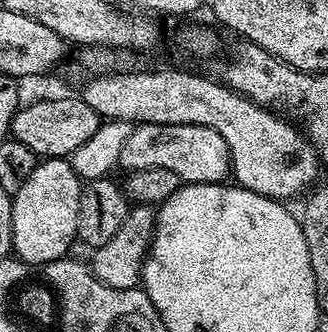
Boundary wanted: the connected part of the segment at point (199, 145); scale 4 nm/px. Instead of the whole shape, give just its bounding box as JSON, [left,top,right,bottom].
[118,122,232,184]

